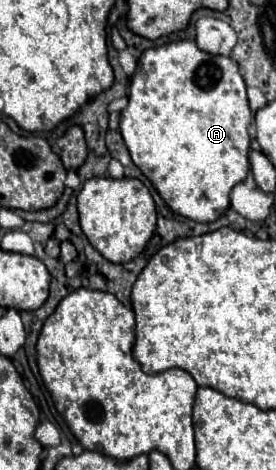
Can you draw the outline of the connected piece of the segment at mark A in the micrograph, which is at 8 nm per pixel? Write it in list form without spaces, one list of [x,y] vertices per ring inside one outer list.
[[[177,40],[171,44],[159,46],[159,48],[149,48],[139,56],[137,70],[131,76],[131,84],[129,84],[129,104],[121,112],[121,134],[123,134],[125,146],[129,148],[129,154],[135,162],[135,166],[157,186],[157,192],[161,194],[161,198],[167,202],[167,206],[173,212],[177,212],[185,218],[191,218],[195,222],[213,222],[229,208],[231,188],[235,184],[243,182],[247,172],[249,172],[249,124],[251,124],[251,120],[253,120],[253,114],[251,114],[249,104],[247,104],[245,80],[241,78],[235,60],[225,58],[225,56],[211,56],[211,54],[199,50],[195,40]]]

